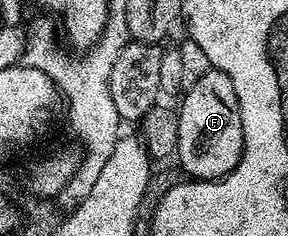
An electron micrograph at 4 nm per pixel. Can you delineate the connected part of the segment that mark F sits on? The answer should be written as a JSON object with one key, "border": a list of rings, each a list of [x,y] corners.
{"border":[[[211,69],[186,89],[183,95],[185,99],[177,110],[179,144],[176,161],[181,161],[181,166],[189,173],[190,179],[223,178],[237,167],[241,154],[245,151],[243,116],[239,112],[239,96],[235,96],[231,76]]]}

